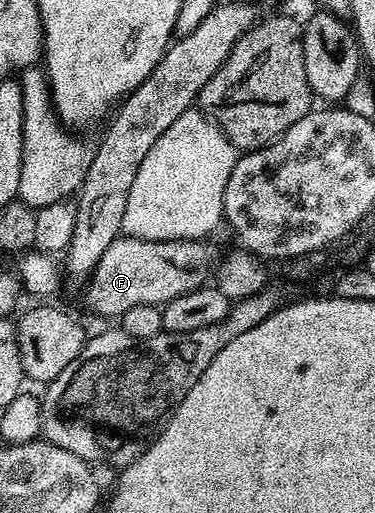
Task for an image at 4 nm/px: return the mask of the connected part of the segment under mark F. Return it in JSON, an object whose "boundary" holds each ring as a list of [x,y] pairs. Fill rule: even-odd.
{"boundary":[[[119,236],[108,244],[108,252],[100,256],[100,264],[96,264],[93,274],[90,275],[86,286],[86,306],[94,314],[102,318],[121,319],[128,308],[136,308],[136,304],[152,304],[163,307],[167,302],[176,300],[188,292],[198,290],[211,281],[212,275],[217,271],[220,253],[210,240],[193,238],[192,240],[140,240]]]}

